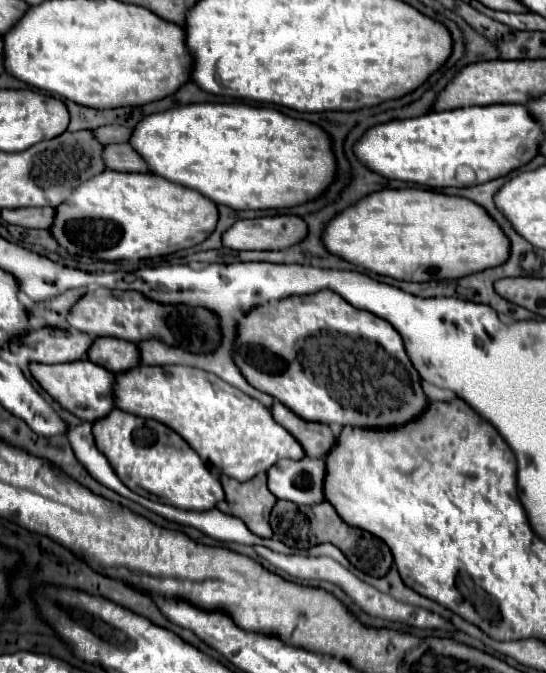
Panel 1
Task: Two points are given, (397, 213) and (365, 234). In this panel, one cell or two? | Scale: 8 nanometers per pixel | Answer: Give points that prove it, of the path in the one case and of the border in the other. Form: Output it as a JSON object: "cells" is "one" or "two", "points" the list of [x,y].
{"cells":"one","points":[[366,228]]}

